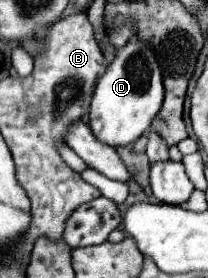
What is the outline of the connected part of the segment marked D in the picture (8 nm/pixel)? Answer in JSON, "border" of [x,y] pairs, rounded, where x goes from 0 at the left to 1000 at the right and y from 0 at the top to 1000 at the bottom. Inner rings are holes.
{"border":[[[668,133],[620,140],[611,162],[553,191],[457,313],[428,399],[428,457],[447,486],[534,529],[639,514],[668,486],[716,471],[736,421],[774,392],[784,327],[774,241],[736,169],[716,169],[716,147],[678,147]]]}

